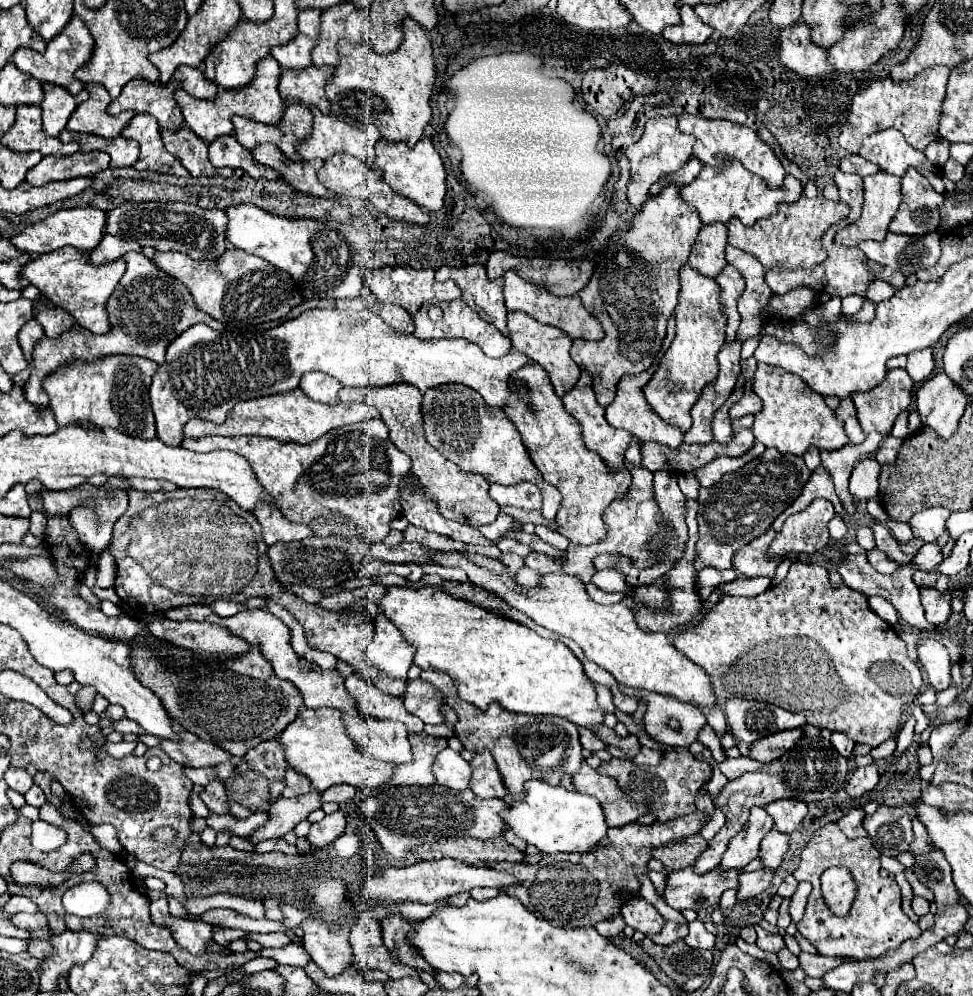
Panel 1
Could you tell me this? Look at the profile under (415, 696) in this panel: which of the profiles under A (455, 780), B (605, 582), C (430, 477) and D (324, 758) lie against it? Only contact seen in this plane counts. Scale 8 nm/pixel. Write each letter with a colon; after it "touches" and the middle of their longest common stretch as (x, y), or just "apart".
A: apart
B: apart
C: apart
D: apart

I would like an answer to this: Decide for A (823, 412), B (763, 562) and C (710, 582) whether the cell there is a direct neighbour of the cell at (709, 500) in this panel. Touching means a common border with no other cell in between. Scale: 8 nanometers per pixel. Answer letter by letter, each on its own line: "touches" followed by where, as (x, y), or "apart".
A: touches (783, 452)
B: touches (748, 544)
C: touches (715, 568)

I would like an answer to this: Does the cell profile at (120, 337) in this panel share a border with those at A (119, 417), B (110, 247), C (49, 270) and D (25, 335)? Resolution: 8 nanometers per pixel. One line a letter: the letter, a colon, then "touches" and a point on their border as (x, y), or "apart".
A: touches (91, 361)
B: touches (131, 251)
C: touches (105, 306)
D: touches (36, 343)

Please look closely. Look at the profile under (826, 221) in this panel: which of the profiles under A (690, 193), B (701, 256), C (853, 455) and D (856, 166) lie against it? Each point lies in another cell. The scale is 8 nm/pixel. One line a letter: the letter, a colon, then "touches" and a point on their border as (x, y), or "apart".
A: touches (763, 216)
B: touches (727, 233)
C: apart
D: apart

